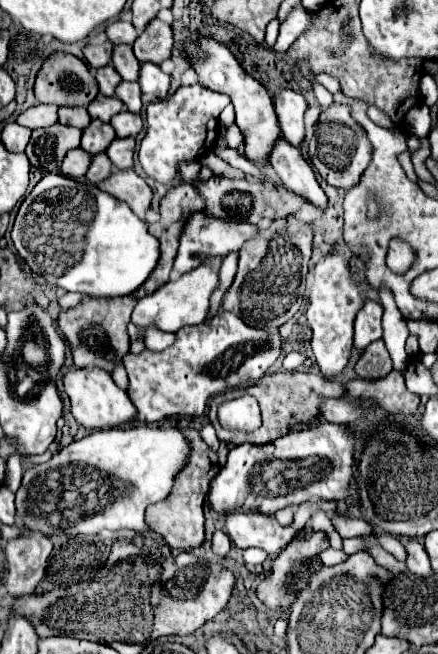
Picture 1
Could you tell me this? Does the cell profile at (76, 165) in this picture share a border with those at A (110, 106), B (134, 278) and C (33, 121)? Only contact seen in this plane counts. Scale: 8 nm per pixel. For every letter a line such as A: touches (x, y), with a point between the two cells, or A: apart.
A: apart
B: touches (70, 177)
C: apart

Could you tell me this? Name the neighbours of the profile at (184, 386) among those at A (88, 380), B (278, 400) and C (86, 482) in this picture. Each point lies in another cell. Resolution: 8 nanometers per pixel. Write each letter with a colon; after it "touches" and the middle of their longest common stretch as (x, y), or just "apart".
A: touches (135, 409)
B: touches (236, 387)
C: touches (148, 423)

